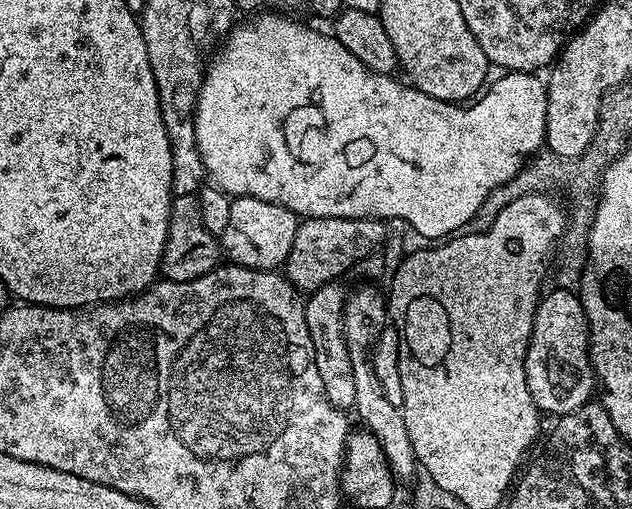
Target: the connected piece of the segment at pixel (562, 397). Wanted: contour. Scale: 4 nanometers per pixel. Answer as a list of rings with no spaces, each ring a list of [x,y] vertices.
[[[555,286],[552,289],[539,297],[533,334],[525,354],[525,382],[529,382],[529,394],[533,394],[540,413],[552,412],[552,417],[558,418],[588,403],[597,385],[595,371],[591,368],[591,331],[583,303],[570,288]]]

